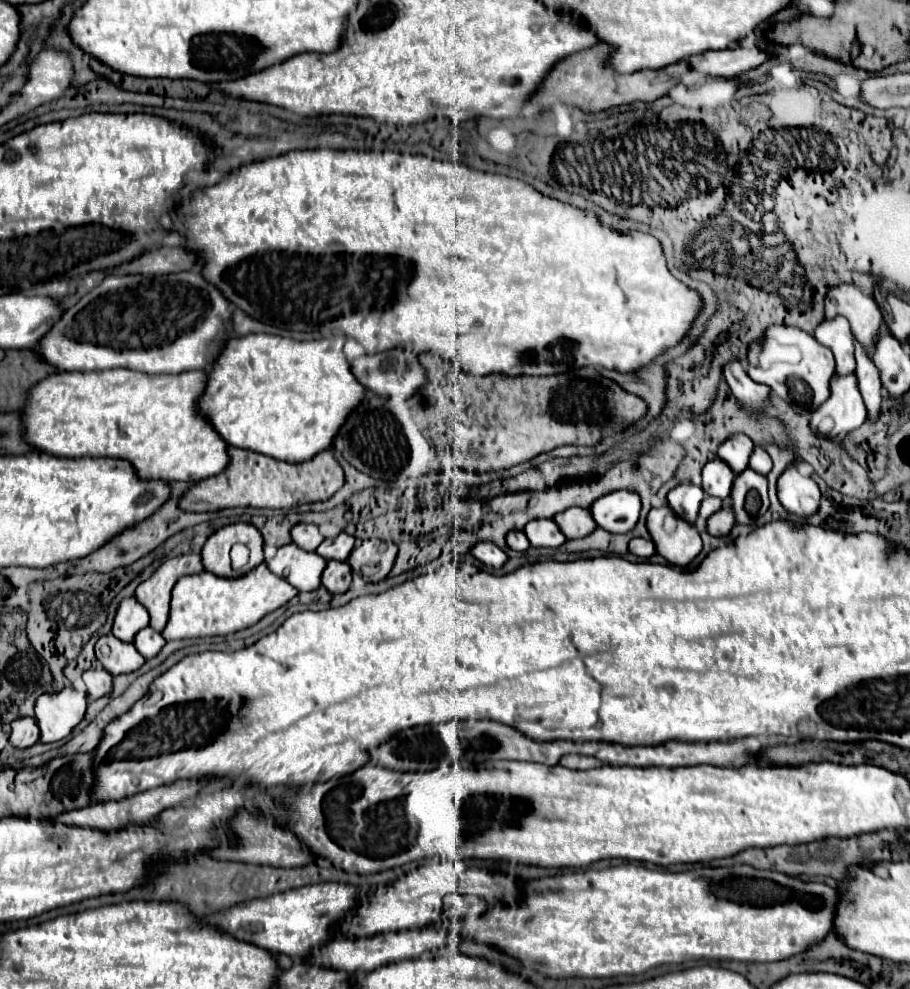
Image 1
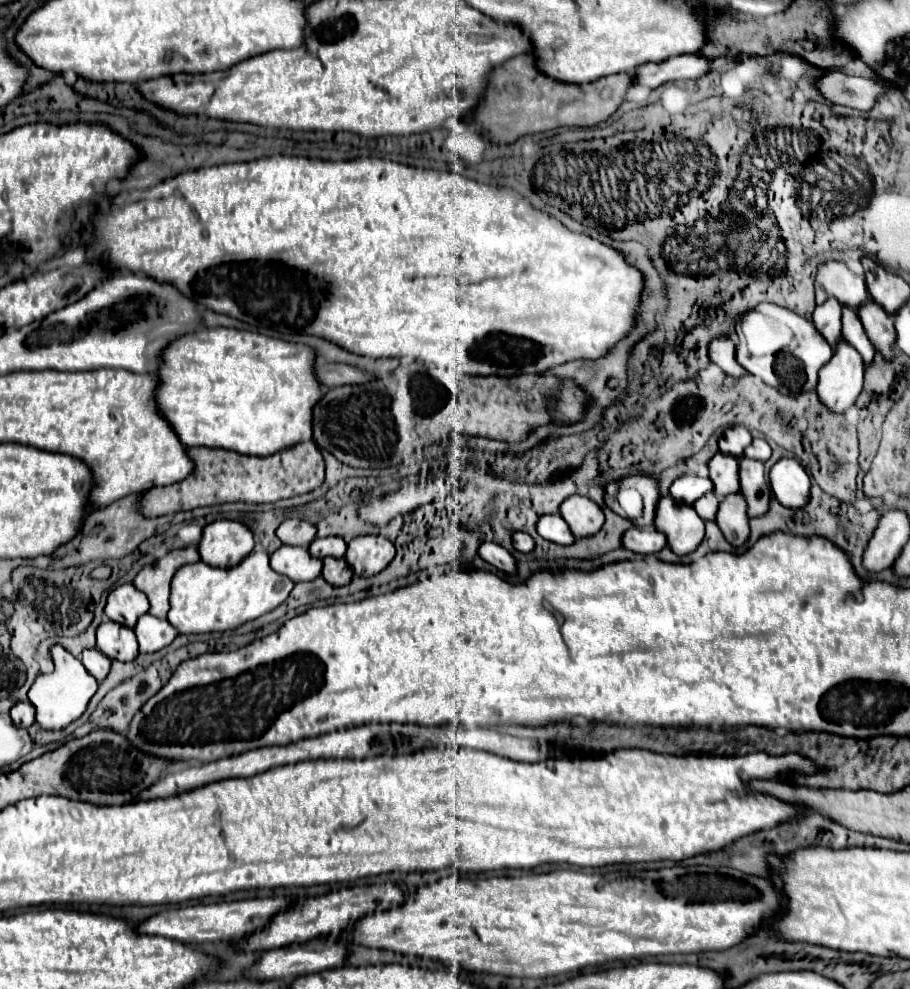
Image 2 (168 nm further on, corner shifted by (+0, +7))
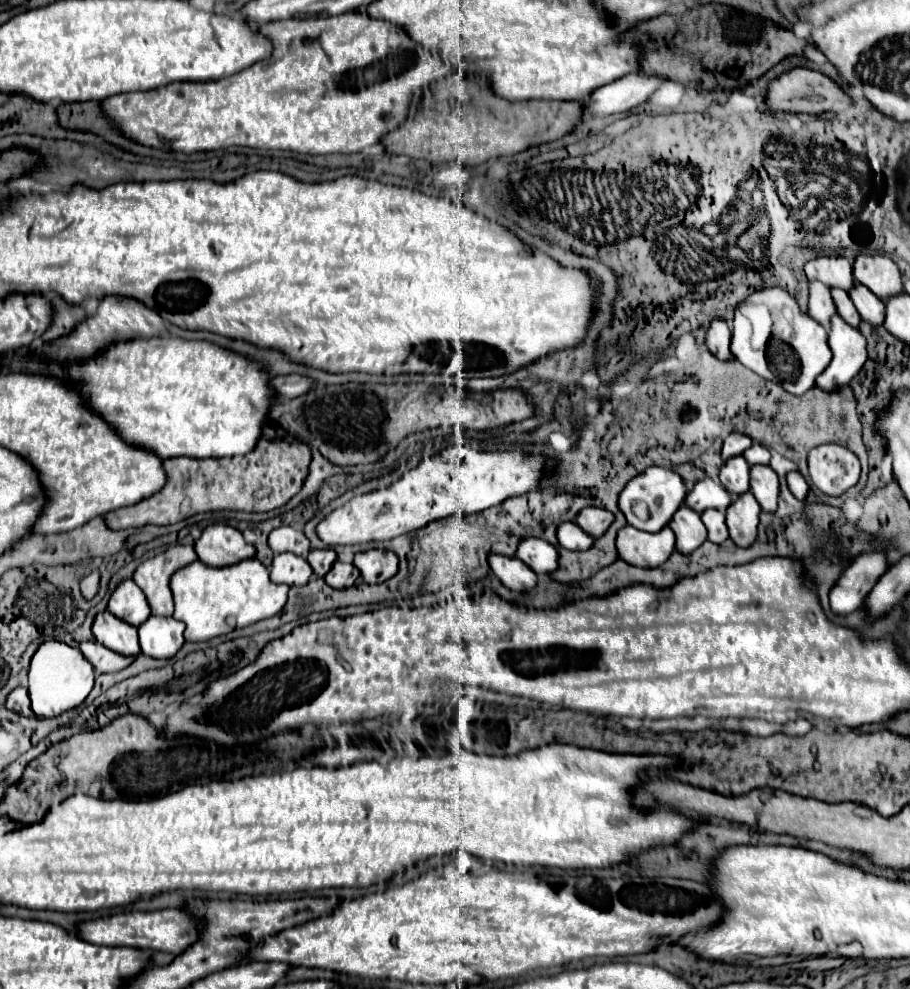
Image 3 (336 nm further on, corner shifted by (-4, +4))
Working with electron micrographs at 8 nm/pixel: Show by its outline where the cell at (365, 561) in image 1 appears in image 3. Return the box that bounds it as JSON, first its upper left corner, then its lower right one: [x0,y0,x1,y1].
[354,549,398,583]

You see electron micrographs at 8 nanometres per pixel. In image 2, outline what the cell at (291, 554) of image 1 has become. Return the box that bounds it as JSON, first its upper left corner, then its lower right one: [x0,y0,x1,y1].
[270,546,322,582]

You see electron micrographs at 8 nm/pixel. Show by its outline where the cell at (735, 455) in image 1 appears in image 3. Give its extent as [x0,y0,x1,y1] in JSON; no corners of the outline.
[722,433,752,459]

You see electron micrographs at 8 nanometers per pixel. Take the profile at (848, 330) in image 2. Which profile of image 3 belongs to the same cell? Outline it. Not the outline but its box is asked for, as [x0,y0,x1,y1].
[832,289,860,329]

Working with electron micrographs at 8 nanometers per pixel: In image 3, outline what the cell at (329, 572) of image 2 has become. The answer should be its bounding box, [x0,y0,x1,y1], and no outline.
[324,561,360,589]

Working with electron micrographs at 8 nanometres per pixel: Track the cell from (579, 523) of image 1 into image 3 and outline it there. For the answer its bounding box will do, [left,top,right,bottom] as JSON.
[576,507,614,539]

